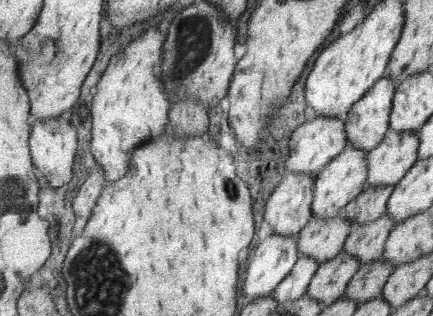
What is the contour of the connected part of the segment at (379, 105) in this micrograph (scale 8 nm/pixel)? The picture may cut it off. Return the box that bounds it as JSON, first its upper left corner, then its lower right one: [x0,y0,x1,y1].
[345,75,397,152]

